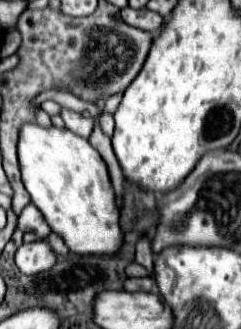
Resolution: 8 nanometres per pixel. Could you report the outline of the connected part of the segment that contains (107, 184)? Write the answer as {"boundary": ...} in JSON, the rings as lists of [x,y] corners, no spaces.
{"boundary":[[[24,124],[18,140],[18,160],[22,182],[32,198],[32,204],[42,212],[52,232],[62,236],[70,252],[82,256],[110,256],[120,252],[124,232],[120,226],[116,194],[106,162],[86,138],[54,126],[42,128],[38,124]]]}

